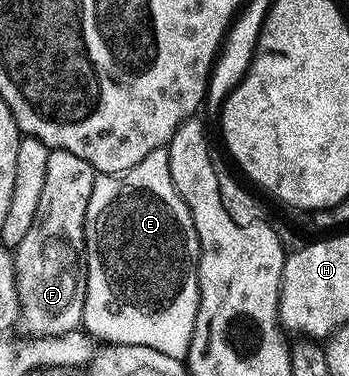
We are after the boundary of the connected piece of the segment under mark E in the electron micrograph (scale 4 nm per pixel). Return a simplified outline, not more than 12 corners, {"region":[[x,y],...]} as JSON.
{"region":[[165,148],[98,175],[85,215],[89,336],[188,357],[195,238]]}

